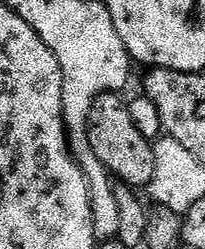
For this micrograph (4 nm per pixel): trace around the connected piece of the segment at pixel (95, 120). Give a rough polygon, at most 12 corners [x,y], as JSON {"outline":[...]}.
{"outline":[[103,95],[88,140],[121,184],[147,188],[153,144],[134,126],[125,96]]}

